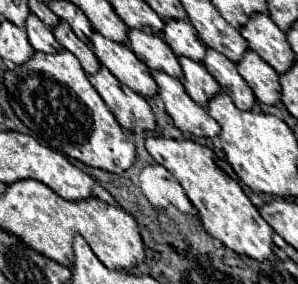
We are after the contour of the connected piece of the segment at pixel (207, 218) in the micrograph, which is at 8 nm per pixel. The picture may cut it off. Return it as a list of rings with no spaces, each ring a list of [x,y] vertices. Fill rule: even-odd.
[[[148,137],[146,149],[154,157],[156,163],[166,167],[174,179],[184,187],[192,205],[200,211],[200,219],[204,229],[220,239],[228,249],[238,255],[248,255],[256,261],[266,261],[272,255],[272,235],[274,229],[262,219],[258,209],[242,191],[240,183],[234,181],[228,173],[224,173],[214,163],[214,151],[198,145],[190,139],[166,139],[166,137]]]

